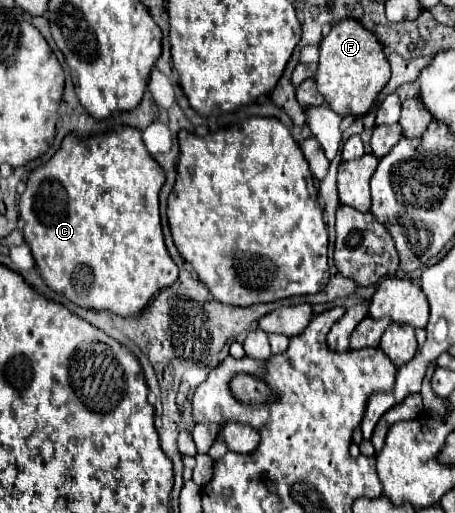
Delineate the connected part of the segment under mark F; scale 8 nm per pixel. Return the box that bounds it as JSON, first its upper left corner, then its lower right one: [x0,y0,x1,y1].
[316,20,390,116]

